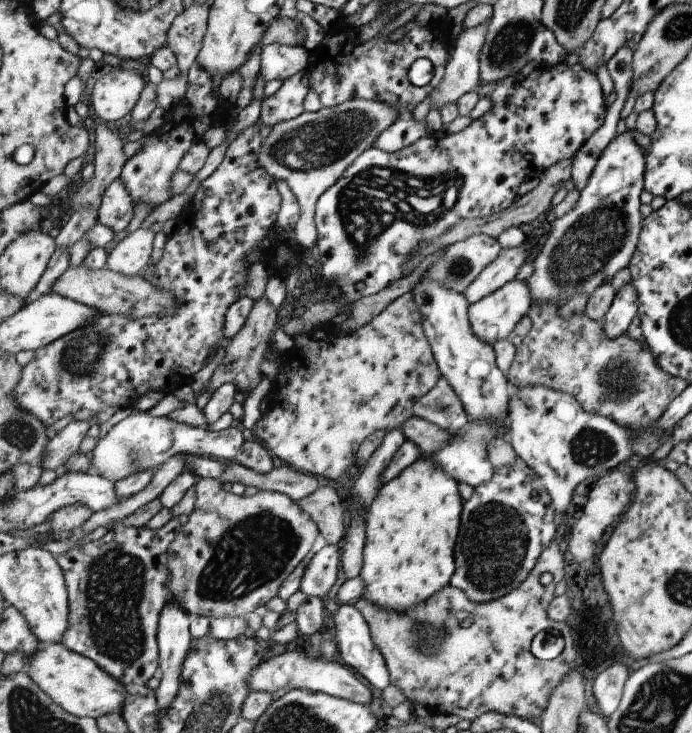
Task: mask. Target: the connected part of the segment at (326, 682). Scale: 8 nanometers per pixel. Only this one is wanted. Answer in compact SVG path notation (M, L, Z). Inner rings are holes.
M285 651L279 656L275 656L263 662L261 666L257 666L247 680L249 688L253 690L265 690L269 694L275 694L277 690L315 690L315 692L323 691L335 697L341 697L357 704L373 704L373 696L369 693L369 686L365 686L358 678L358 674L352 671L346 664L339 662L321 660L313 651L295 652Z

